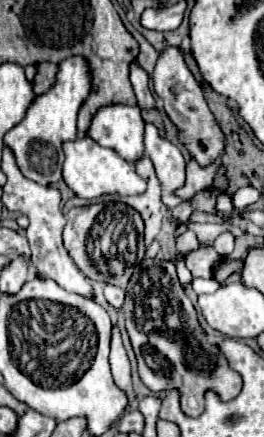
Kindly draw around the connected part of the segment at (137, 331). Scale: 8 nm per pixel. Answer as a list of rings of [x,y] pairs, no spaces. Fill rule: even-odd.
[[[180,256],[172,260],[150,260],[154,268],[140,268],[132,278],[132,286],[126,288],[124,318],[126,330],[138,358],[138,374],[142,382],[154,392],[178,388],[182,398],[182,412],[188,416],[200,416],[204,412],[204,392],[214,390],[222,400],[232,400],[242,390],[240,376],[230,370],[226,358],[214,344],[208,344],[204,330],[198,324],[194,304],[184,294],[178,278],[176,264]]]

